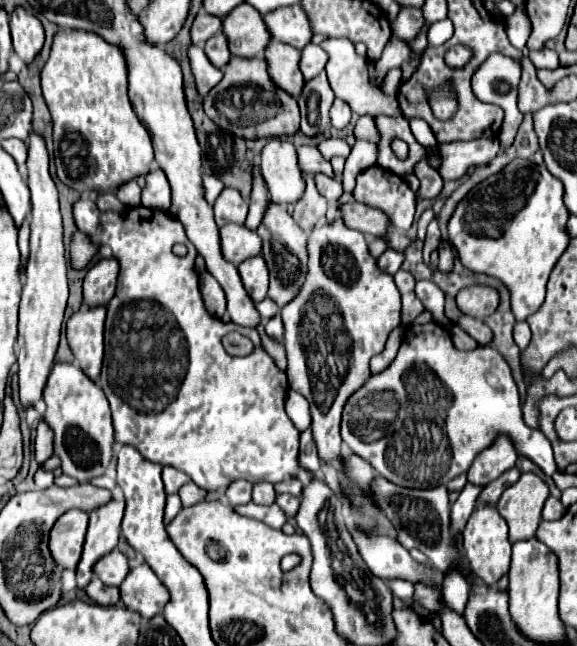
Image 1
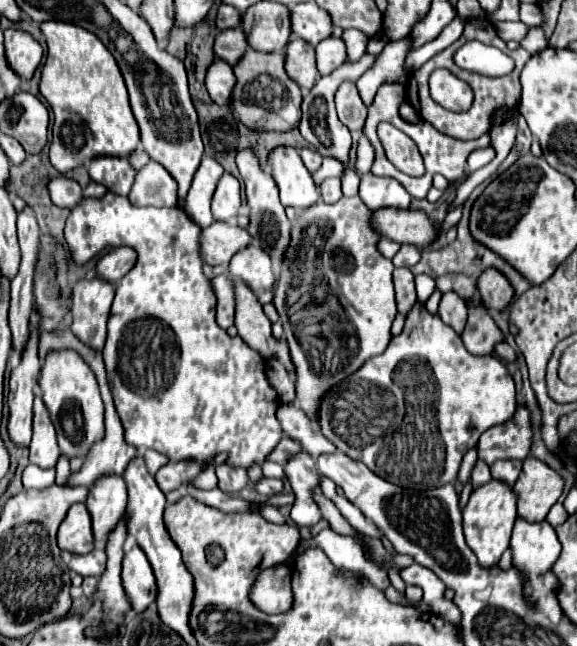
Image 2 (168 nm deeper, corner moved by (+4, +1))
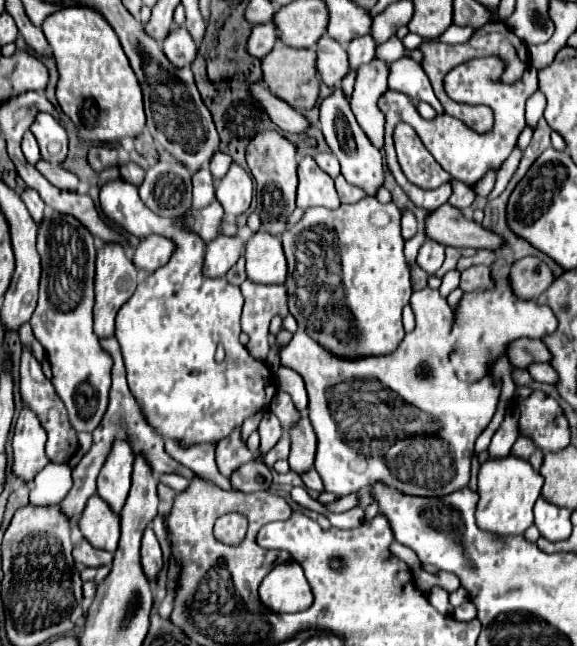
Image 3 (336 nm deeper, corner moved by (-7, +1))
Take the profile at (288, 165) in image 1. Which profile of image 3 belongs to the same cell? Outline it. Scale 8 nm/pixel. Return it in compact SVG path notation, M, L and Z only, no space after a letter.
M305 155L299 161L297 167L299 175L299 187L297 187L297 207L309 209L309 207L327 207L327 209L337 209L339 207L339 197L333 185L333 179L319 169L313 157Z

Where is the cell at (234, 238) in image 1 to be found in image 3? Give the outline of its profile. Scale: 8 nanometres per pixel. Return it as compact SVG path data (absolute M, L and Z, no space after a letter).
M219 235L207 243L203 273L207 277L223 277L231 265L235 265L243 253L245 241L239 235Z

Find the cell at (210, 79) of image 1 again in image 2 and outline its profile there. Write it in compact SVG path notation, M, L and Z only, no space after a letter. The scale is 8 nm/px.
M216 59L206 73L206 89L212 101L216 101L220 107L230 107L234 85L236 85L236 75L230 69L230 65L226 61Z

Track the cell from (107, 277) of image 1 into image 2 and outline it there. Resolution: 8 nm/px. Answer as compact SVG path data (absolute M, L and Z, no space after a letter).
M116 247L98 261L96 275L116 285L132 269L134 263L136 263L136 251L134 249Z

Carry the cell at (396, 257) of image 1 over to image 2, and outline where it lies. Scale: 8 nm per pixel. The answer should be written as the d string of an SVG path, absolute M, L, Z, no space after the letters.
M402 245L400 251L396 253L396 257L392 259L394 267L412 267L420 261L420 249L414 247L414 245Z

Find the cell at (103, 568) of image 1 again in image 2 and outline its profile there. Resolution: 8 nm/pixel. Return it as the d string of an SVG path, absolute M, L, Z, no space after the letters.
M94 549L92 553L86 555L72 555L70 561L70 569L76 571L82 577L100 577L106 569L106 553L104 549Z

